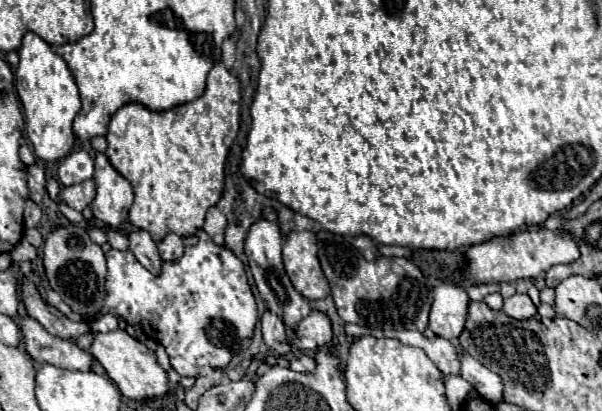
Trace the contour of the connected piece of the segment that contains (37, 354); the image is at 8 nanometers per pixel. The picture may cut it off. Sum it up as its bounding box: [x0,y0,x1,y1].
[20,317,94,371]

